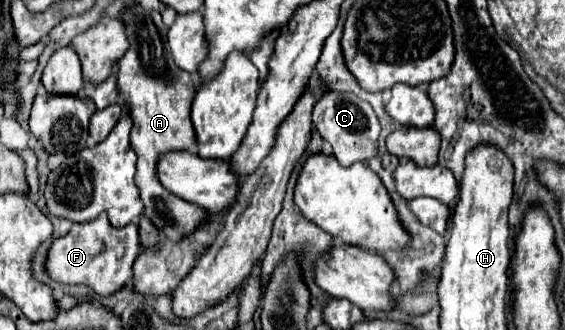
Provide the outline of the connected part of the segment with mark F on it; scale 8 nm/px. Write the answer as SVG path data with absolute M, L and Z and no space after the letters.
M100 214L92 222L74 224L66 236L52 242L48 252L46 270L52 280L62 284L84 284L100 296L110 296L124 284L132 282L132 264L142 252L138 224L128 224L122 228L110 226L108 218Z

